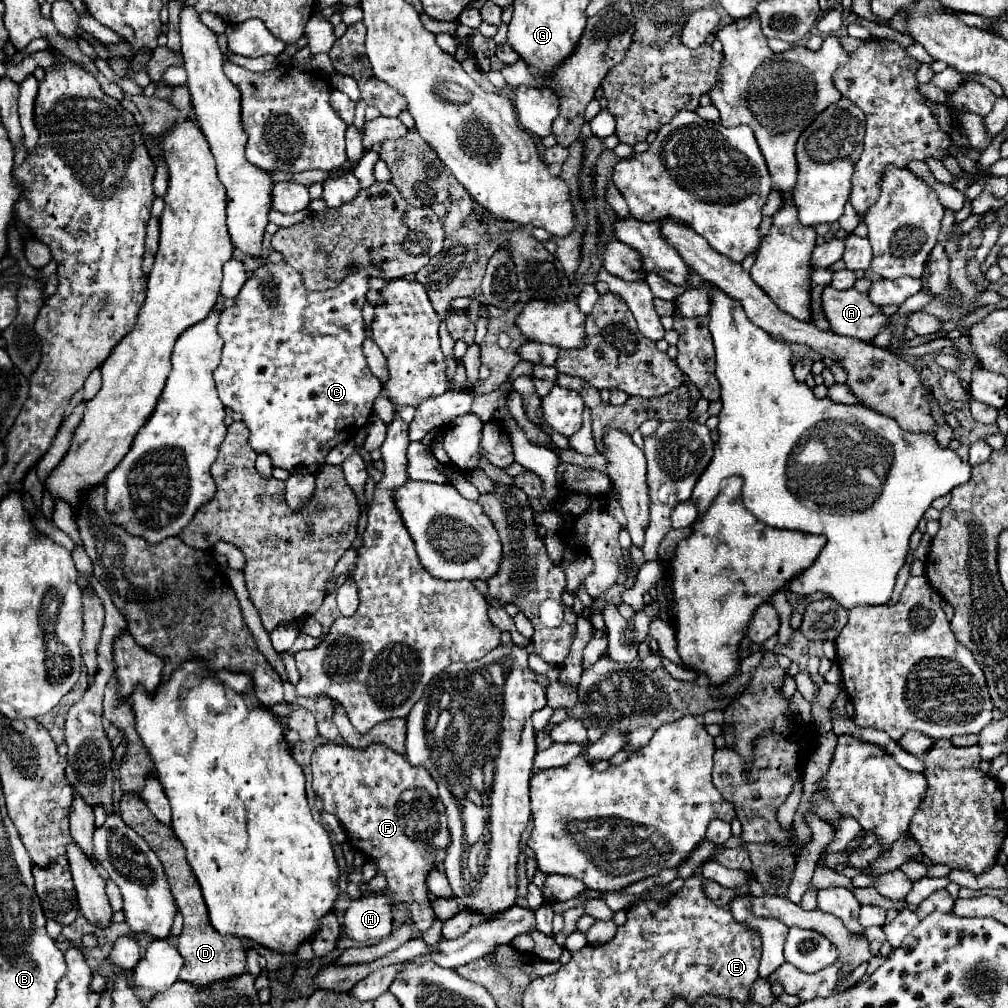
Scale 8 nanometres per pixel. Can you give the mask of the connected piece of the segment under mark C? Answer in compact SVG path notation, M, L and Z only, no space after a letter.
M286 262L282 264L264 264L260 268L256 268L250 278L246 280L244 288L240 290L238 298L234 300L234 304L230 308L226 308L220 316L220 324L218 324L218 332L224 338L224 350L222 350L222 362L220 366L214 370L214 380L216 380L216 388L220 394L220 400L224 404L228 404L234 412L240 412L244 416L244 424L250 430L250 446L258 452L258 454L266 454L272 460L274 468L282 468L286 472L292 472L296 466L304 466L308 468L310 474L316 474L324 464L326 464L326 454L340 442L344 442L346 438L350 440L352 436L358 434L360 428L366 426L368 418L372 416L372 406L376 396L382 390L382 382L370 372L368 364L366 364L366 356L362 352L362 344L366 340L366 326L362 320L362 308L366 304L366 294L370 290L368 284L370 276L366 270L360 270L356 274L346 276L334 290L322 290L322 292L308 292L302 284L300 274Z

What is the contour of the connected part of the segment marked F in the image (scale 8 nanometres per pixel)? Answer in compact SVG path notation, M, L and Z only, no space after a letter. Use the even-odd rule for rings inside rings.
M324 744L314 748L312 754L312 786L318 798L322 798L324 810L334 814L344 830L348 832L348 840L354 850L360 850L378 864L378 872L382 872L388 880L388 888L396 900L396 906L406 906L412 914L412 922L420 932L426 932L432 922L432 906L428 900L426 874L434 866L434 856L440 848L448 848L448 824L444 804L438 796L438 786L432 780L430 772L420 766L410 766L408 760L382 744L372 744L368 750L356 750L352 746ZM404 790L416 790L416 802L402 802Z

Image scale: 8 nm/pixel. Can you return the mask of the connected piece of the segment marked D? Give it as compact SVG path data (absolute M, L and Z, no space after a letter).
M130 794L122 796L120 814L122 814L122 820L138 836L142 836L148 842L148 846L158 854L158 860L162 862L162 868L168 876L168 884L172 888L172 896L176 900L176 906L178 906L180 914L184 916L184 928L182 928L182 934L178 938L178 952L184 958L184 968L180 972L180 980L190 982L198 988L206 988L206 986L212 986L216 982L224 982L224 980L242 976L246 972L246 950L244 950L240 938L220 936L212 928L212 924L208 920L208 910L206 910L206 904L202 898L200 884L198 884L198 880L196 880L196 876L194 876L194 872L186 860L184 846L174 836L172 828L158 822L154 818L154 814L148 810L146 802L136 798L136 796L130 796Z

